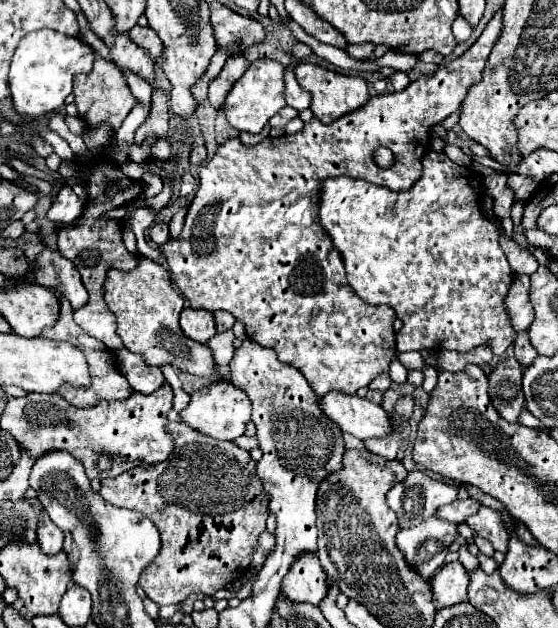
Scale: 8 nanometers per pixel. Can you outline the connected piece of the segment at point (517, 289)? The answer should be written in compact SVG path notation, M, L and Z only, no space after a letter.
M518 275L512 281L508 295L504 299L506 311L516 331L528 329L534 319L534 309L530 307L530 301L528 301L528 289L530 289L530 279L526 275Z

